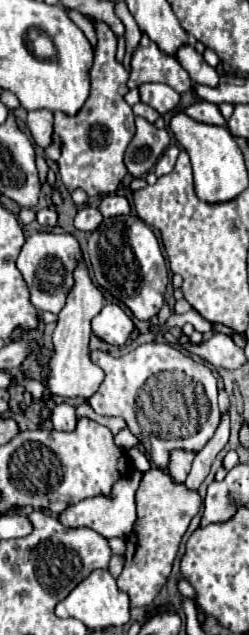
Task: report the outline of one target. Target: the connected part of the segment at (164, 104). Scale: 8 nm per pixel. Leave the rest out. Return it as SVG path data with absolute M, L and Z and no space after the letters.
M142 84L140 86L140 98L144 104L152 106L156 112L166 114L176 110L178 102L180 102L180 94L174 92L174 88L170 88L168 84Z

